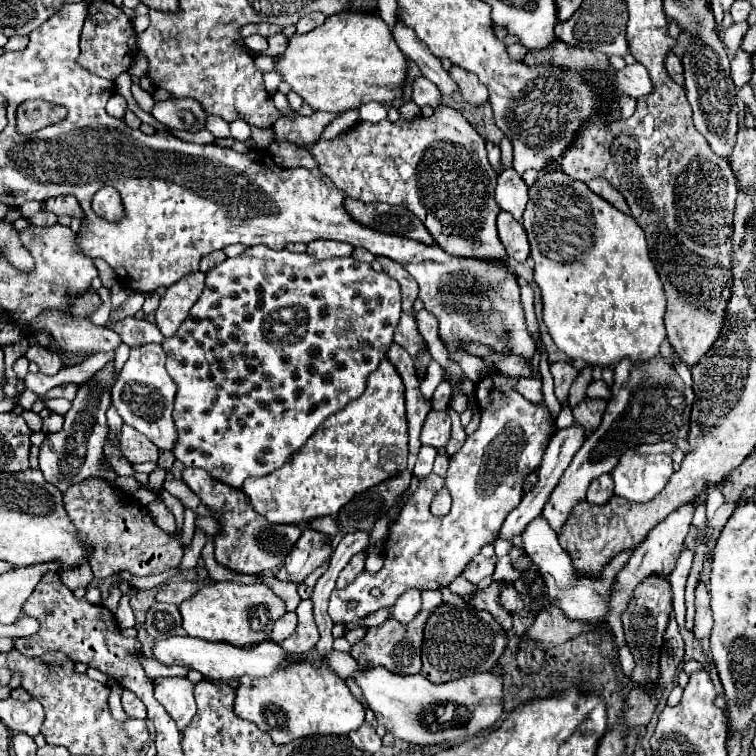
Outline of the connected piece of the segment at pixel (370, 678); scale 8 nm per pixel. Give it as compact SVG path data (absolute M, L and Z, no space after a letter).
M315 648L301 654L297 660L307 660L309 664L321 668L333 668L337 676L345 682L353 678L363 692L365 704L373 710L377 722L385 726L395 738L405 742L415 742L421 746L441 744L441 742L461 742L483 730L489 730L497 724L503 712L503 676L501 674L475 674L467 678L459 678L447 684L433 684L425 676L399 676L385 666L365 668L357 666L357 660L349 652L331 650L327 654L319 654Z

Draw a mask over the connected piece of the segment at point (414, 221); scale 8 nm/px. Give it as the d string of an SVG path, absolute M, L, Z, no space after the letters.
M345 198L343 206L345 206L347 214L351 218L355 218L355 222L359 222L367 228L373 228L383 234L413 238L423 244L433 244L433 238L427 232L427 228L421 224L421 220L403 206L395 208L391 204L381 204L381 202L363 204L353 198Z

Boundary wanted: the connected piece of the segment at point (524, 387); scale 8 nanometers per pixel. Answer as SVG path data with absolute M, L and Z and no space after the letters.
M533 358L531 360L531 370L533 370L533 376L531 378L519 378L519 382L517 382L517 386L521 386L521 394L527 398L529 396L529 400L533 402L539 402L543 396L541 396L541 374L539 374L539 360L537 358Z

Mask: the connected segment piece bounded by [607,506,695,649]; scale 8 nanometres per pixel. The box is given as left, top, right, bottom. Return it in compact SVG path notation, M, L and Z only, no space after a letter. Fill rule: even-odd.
M681 506L681 510L675 510L673 514L669 514L669 518L665 518L665 522L659 522L647 534L647 538L639 544L639 548L633 552L633 558L625 564L625 568L617 574L617 584L615 584L613 596L611 596L611 610L607 616L607 622L609 622L607 626L615 632L618 649L626 645L623 626L621 626L621 612L627 608L627 600L631 598L635 584L639 584L649 574L665 574L665 576L671 574L671 570L675 568L675 562L679 558L679 552L683 550L683 542L689 534L693 512L695 512L695 506Z

